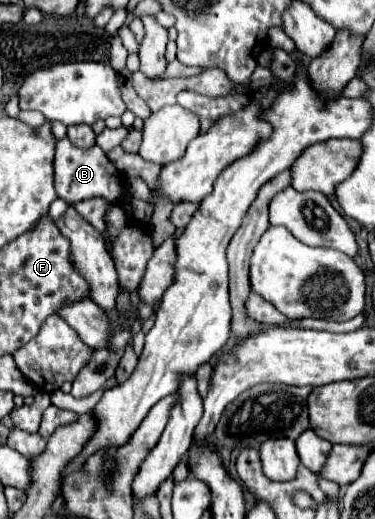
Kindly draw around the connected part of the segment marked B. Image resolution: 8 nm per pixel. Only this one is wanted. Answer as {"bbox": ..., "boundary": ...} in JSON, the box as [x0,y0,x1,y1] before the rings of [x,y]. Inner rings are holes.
{"bbox":[54,137,122,205],"boundary":[[[68,137],[56,143],[56,161],[54,161],[54,187],[58,197],[66,203],[78,203],[92,197],[104,197],[108,205],[116,203],[122,197],[122,177],[108,161],[106,153],[94,145],[90,149],[80,149],[70,143]]]}

